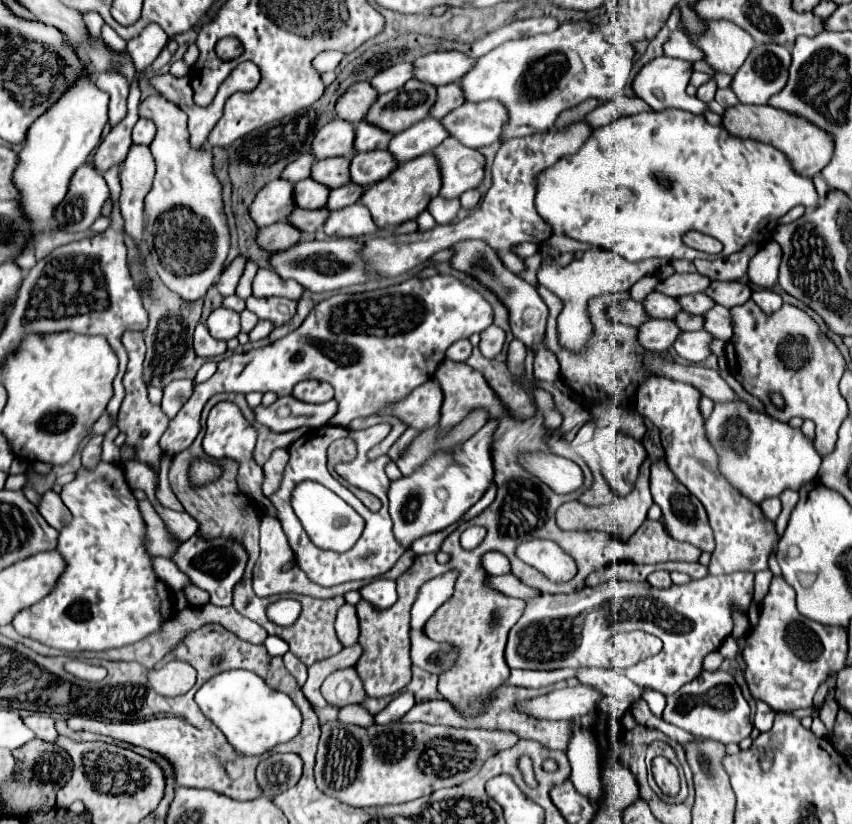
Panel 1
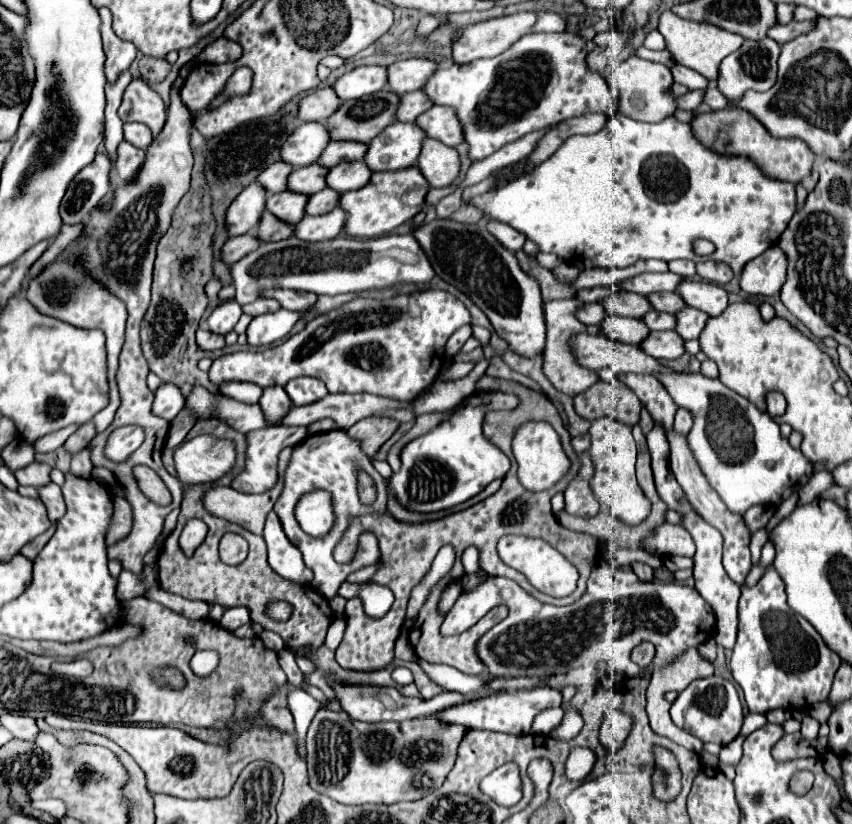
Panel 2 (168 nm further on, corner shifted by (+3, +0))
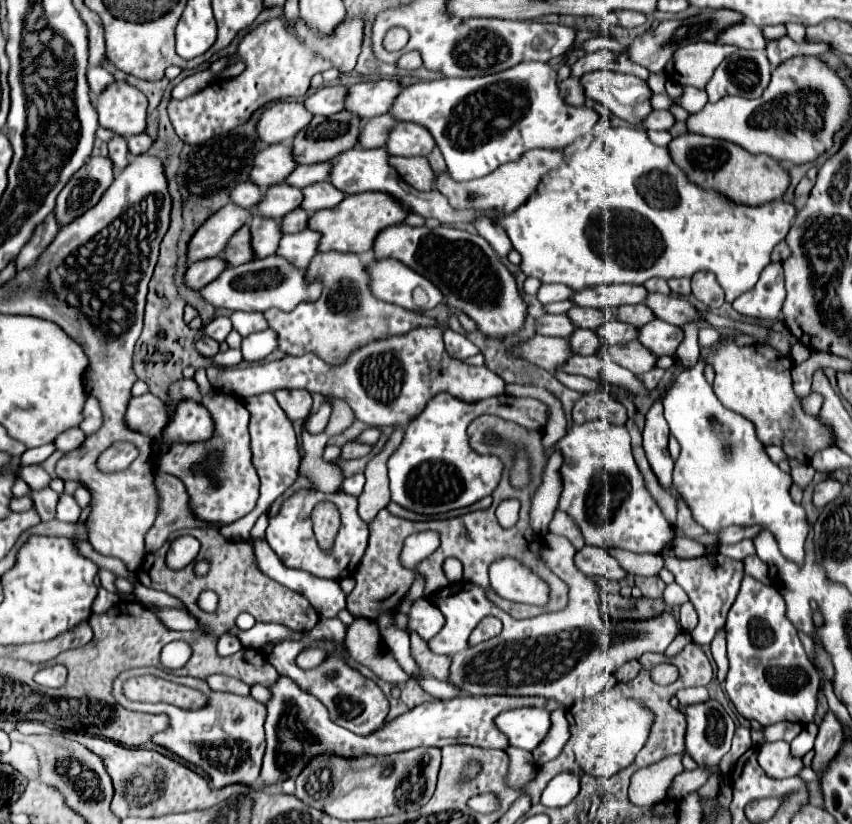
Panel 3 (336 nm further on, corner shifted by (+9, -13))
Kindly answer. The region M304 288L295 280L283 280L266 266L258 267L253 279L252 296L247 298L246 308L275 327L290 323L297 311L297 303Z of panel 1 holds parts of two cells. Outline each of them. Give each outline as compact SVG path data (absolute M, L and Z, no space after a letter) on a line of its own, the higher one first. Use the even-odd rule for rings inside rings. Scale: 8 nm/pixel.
M266 266L258 267L253 279L252 296L257 298L282 297L299 303L304 288L295 280L283 280Z
M250 296L246 308L265 321L270 321L275 327L290 323L297 311L297 302L282 297L257 298Z

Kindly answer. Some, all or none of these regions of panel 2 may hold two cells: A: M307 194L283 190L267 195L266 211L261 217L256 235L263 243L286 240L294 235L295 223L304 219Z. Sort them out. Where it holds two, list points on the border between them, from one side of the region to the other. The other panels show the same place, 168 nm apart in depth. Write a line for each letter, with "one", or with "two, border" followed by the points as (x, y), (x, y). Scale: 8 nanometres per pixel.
A: two, border (266, 211), (268, 210), (279, 219), (294, 224)

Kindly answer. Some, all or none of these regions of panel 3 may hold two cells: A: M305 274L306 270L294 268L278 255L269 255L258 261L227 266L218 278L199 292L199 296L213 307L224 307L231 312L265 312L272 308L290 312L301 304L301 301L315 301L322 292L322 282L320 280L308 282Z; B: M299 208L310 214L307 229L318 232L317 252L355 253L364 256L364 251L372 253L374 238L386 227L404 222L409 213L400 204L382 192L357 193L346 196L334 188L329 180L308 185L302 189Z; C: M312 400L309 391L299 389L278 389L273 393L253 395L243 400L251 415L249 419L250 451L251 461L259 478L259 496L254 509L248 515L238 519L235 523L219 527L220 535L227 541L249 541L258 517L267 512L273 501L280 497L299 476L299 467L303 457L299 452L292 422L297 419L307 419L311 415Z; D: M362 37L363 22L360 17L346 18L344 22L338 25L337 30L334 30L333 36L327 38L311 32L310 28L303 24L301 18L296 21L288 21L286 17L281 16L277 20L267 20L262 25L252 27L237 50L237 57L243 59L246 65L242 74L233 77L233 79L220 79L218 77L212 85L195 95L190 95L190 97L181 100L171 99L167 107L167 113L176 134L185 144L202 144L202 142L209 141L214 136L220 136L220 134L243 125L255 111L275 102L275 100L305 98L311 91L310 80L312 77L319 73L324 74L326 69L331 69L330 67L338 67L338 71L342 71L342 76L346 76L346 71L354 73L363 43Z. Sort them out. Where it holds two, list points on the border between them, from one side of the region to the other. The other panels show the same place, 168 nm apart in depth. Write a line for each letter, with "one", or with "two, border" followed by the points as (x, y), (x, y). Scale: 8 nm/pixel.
A: one
B: two, border (346, 196), (333, 206), (316, 210), (310, 215)
C: two, border (273, 393), (277, 404), (291, 422)
D: one

